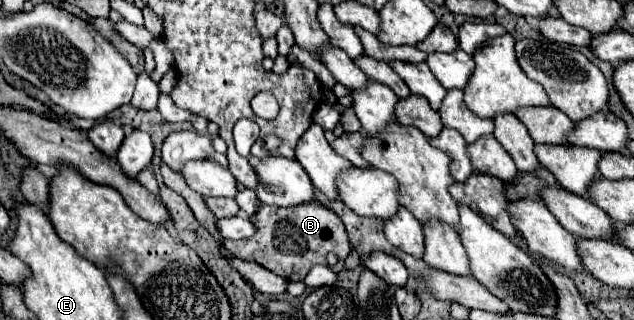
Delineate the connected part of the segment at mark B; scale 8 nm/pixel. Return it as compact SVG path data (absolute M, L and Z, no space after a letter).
M317 201L289 209L261 205L255 219L251 221L257 227L255 235L241 241L225 241L225 247L235 257L255 261L287 281L303 281L313 265L327 265L325 261L327 253L335 253L339 257L339 263L335 265L335 273L339 273L345 267L345 259L351 253L345 225L333 211L329 211Z

